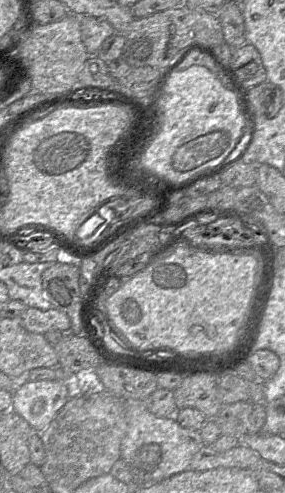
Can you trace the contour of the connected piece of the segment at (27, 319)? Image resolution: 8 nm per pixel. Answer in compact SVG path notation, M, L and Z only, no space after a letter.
M28 307L20 315L21 325L32 333L45 334L50 330L61 330L70 332L71 321L69 316L58 310L41 310L34 307Z

